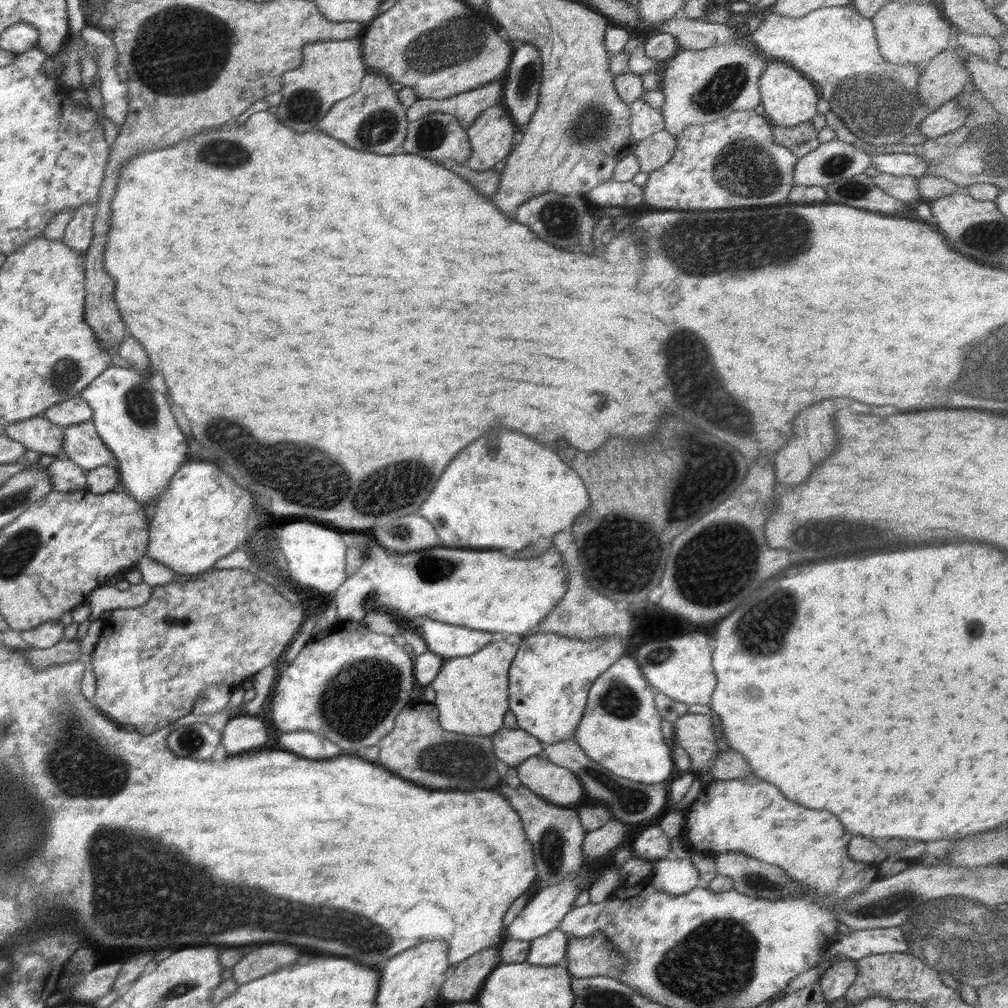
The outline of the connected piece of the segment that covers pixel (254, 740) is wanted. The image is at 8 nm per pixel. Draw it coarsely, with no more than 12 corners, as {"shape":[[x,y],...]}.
{"shape":[[236,713],[220,721],[228,756],[266,748],[268,728]]}

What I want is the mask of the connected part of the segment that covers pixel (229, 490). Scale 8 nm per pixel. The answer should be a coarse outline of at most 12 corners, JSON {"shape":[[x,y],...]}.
{"shape":[[214,462],[158,498],[148,556],[196,576],[244,549],[260,513]]}

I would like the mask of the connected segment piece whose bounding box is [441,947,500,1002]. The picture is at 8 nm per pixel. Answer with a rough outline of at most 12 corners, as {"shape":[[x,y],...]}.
{"shape":[[488,947],[454,967],[442,985],[448,1000],[474,1002],[499,966]]}

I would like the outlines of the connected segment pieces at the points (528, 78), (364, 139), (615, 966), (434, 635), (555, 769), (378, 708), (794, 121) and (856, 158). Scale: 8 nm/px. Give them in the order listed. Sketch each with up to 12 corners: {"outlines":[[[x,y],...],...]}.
{"outlines":[[[520,45],[503,77],[500,103],[516,129],[538,108],[540,51]],[[367,73],[314,129],[356,150],[399,151],[407,108]],[[602,934],[569,936],[573,978],[617,979],[627,960]],[[414,622],[428,650],[444,660],[477,653],[492,632]],[[544,756],[517,767],[521,784],[565,807],[582,798],[579,778]],[[358,619],[276,670],[278,732],[356,752],[413,703],[414,659]],[[782,60],[758,79],[772,125],[817,114],[818,87]],[[841,140],[822,143],[793,166],[796,185],[823,186],[871,167]]]}

